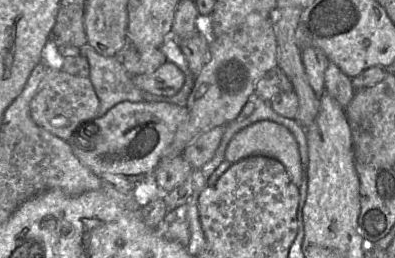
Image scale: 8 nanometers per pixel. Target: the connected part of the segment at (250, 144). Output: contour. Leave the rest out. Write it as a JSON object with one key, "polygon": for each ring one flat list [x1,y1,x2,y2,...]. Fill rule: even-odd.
{"polygon":[[272,121,256,122,230,140,225,160,234,164,250,156,266,156,279,161,291,181,300,187,303,177,298,143,284,126]]}

